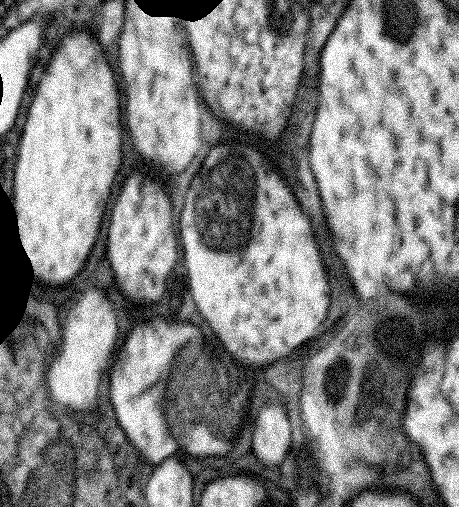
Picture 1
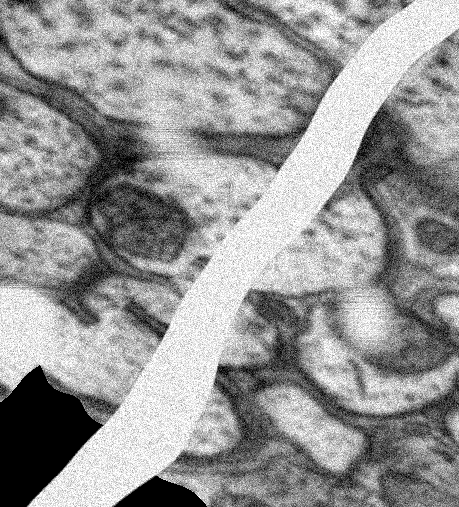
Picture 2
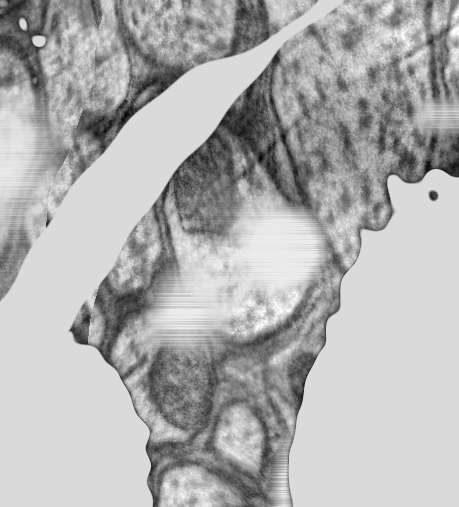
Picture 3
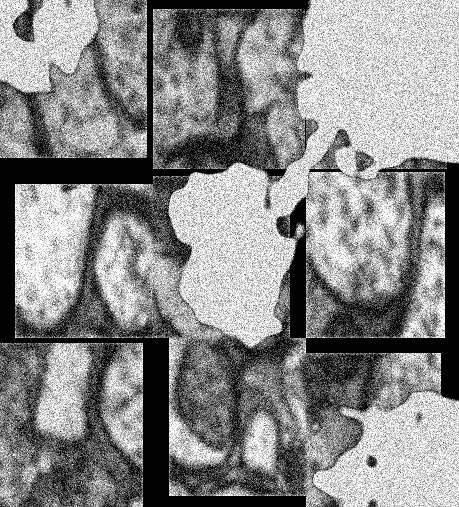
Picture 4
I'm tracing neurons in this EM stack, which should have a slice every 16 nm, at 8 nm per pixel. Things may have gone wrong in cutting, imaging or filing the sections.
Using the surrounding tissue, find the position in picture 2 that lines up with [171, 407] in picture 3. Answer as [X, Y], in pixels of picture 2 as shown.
[423, 359]

